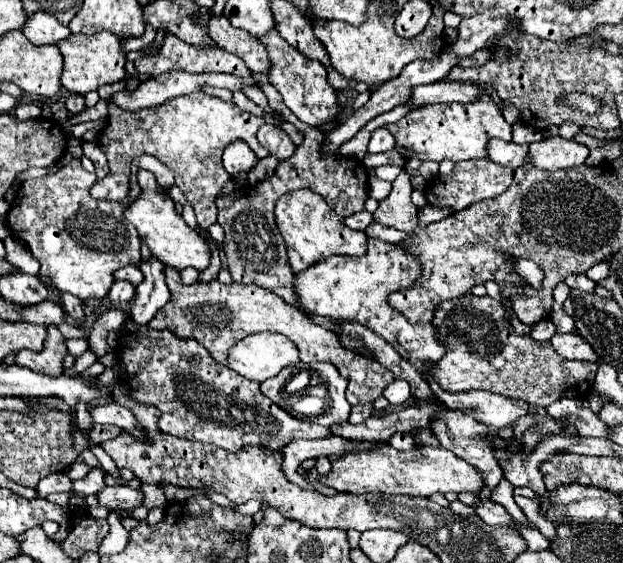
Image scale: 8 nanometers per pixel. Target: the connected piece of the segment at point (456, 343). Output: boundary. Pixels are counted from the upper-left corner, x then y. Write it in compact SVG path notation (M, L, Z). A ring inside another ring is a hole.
M464 294L454 300L446 300L438 306L434 328L438 338L446 346L446 354L440 362L436 362L434 380L448 392L470 392L470 390L490 390L508 398L520 398L532 406L546 408L554 400L560 400L564 396L568 398L588 398L590 390L594 386L598 362L580 362L580 360L564 360L550 342L536 342L530 336L520 336L514 332L510 322L504 320L504 306L502 302L484 296L478 298L474 294Z

